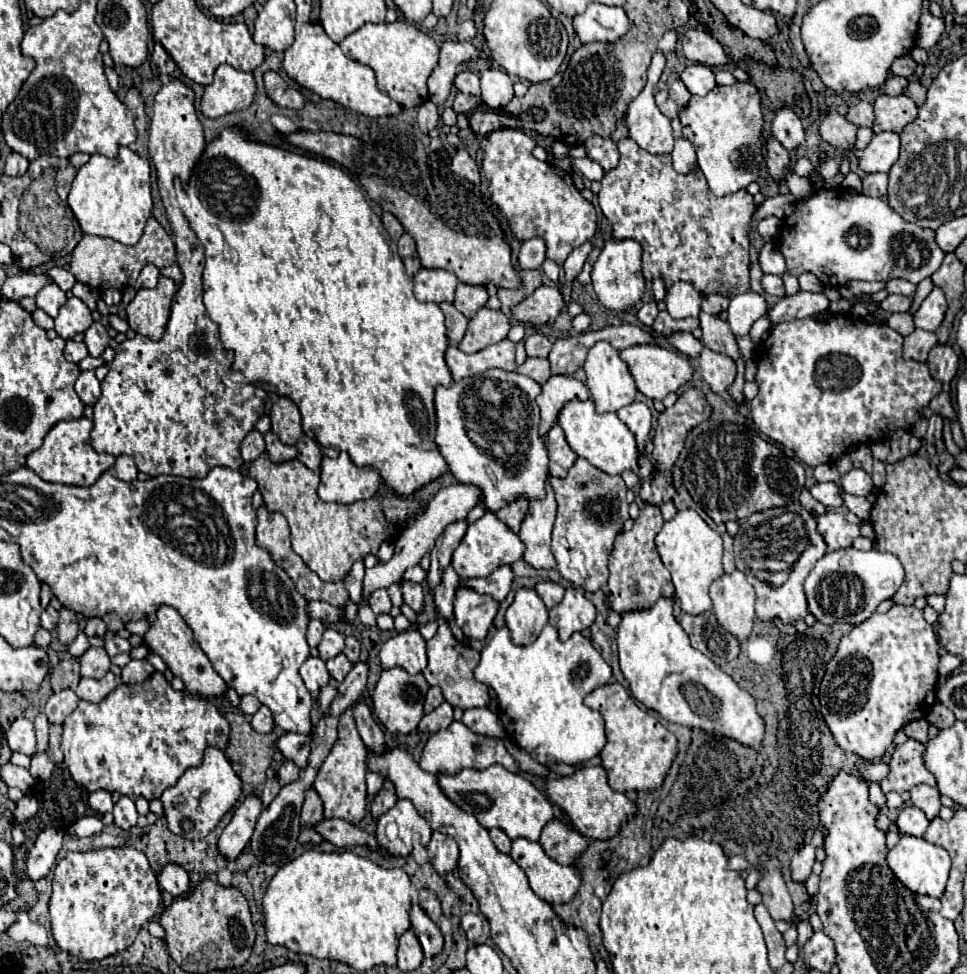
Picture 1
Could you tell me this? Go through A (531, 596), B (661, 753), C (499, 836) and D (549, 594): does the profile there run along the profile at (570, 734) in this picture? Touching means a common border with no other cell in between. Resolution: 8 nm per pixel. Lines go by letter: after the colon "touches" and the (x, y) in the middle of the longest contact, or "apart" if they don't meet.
A: touches (523, 645)
B: touches (598, 712)
C: apart
D: apart

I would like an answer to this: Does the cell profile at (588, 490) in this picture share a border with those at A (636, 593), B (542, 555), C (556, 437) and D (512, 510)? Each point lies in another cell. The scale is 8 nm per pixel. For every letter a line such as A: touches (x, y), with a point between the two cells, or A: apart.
A: touches (608, 559)
B: touches (553, 523)
C: touches (567, 471)
D: apart

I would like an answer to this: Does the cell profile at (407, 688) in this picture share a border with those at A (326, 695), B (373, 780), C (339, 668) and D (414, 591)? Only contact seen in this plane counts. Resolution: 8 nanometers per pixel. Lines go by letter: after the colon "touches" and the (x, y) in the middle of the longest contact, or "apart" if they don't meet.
A: apart
B: apart
C: apart
D: apart

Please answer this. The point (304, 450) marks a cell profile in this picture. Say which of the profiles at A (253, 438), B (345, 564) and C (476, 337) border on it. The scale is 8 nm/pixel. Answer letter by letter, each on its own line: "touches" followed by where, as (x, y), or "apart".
A: apart
B: touches (306, 465)
C: apart

